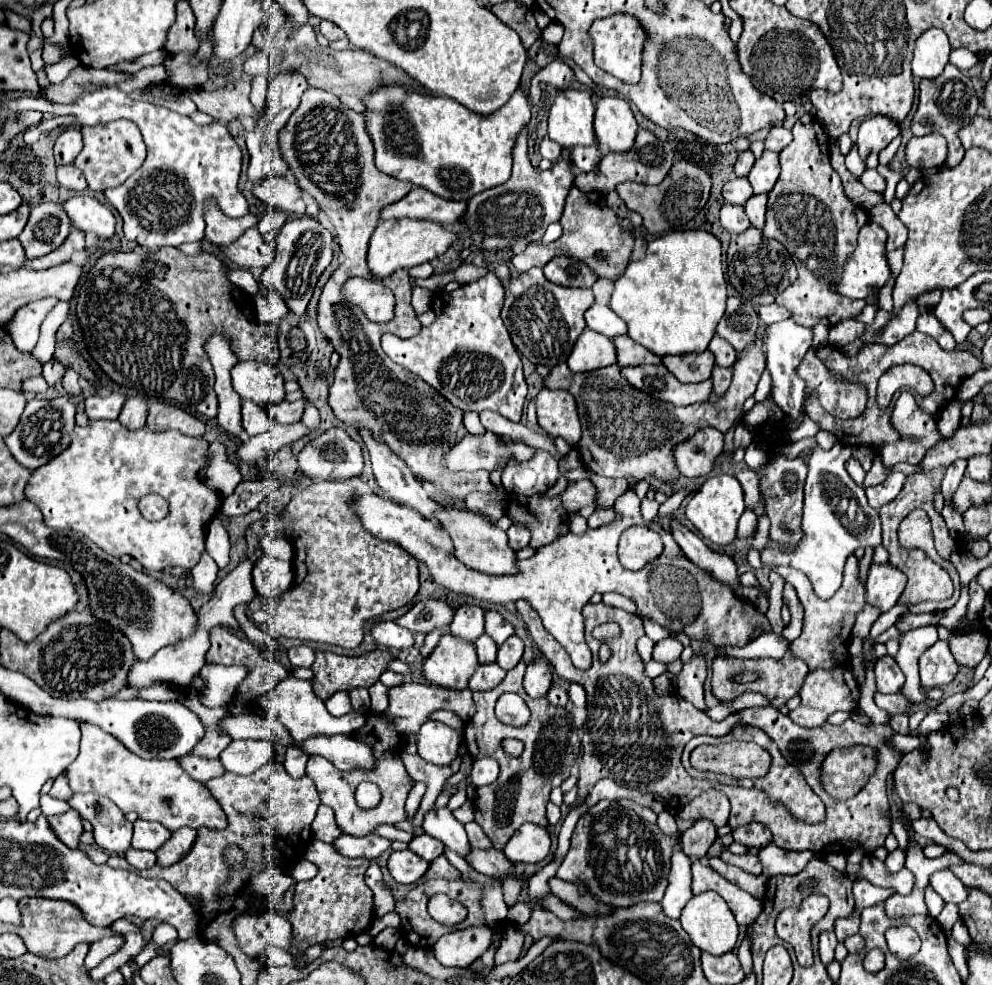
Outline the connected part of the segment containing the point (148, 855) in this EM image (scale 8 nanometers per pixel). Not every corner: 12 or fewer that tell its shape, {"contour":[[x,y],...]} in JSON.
{"contour":[[146,850],[126,852],[126,860],[136,870],[156,864],[156,854]]}

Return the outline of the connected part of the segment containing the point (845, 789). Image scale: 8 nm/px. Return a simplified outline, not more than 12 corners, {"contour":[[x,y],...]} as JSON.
{"contour":[[876,748],[832,750],[822,786],[848,800],[876,772]]}

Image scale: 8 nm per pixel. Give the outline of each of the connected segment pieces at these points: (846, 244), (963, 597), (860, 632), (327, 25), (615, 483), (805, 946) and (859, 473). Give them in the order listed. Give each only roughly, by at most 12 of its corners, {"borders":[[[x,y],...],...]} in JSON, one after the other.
{"borders":[[[812,114],[780,152],[764,238],[798,278],[776,304],[800,326],[854,320],[832,290],[868,212]],[[962,588],[958,602],[946,610],[942,626],[954,630],[966,614],[968,588]],[[868,606],[858,614],[854,636],[866,638],[880,612]],[[320,22],[320,32],[332,42],[346,38],[334,22]],[[592,474],[598,490],[598,506],[612,508],[628,482],[624,478],[604,478]],[[814,894],[782,911],[779,938],[792,944],[798,964],[812,964],[810,932],[828,898]],[[850,458],[846,470],[856,484],[864,484],[864,468]]]}

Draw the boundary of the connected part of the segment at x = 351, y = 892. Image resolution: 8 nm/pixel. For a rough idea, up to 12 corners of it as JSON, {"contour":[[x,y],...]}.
{"contour":[[312,840],[320,870],[296,882],[292,950],[360,936],[374,922],[366,858]]}

